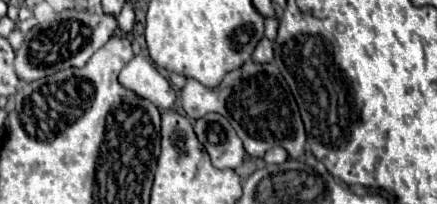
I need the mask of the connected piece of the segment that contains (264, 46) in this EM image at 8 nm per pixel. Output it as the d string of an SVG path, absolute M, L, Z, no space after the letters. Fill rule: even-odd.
M263 38L263 40L257 44L255 52L253 52L253 62L265 64L265 62L271 62L271 60L273 60L273 42L267 40L267 38Z

